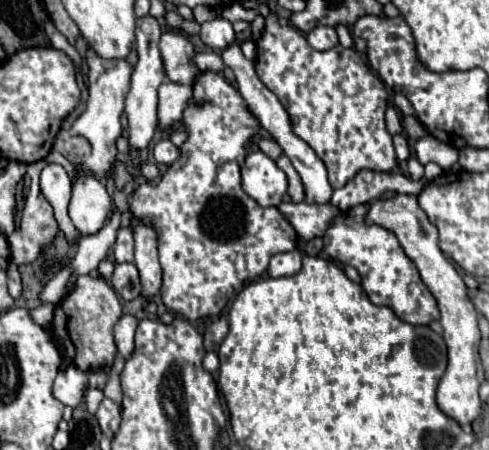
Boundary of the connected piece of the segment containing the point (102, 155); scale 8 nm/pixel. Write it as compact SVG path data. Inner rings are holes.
M90 46L86 52L88 62L88 102L86 110L74 120L70 130L60 130L54 140L54 150L64 152L64 156L74 162L80 170L92 170L96 178L104 180L110 176L112 160L116 158L116 138L122 132L120 116L124 112L124 98L130 90L130 78L134 72L134 66L122 58L122 60L106 60L100 58ZM70 140L84 140L84 142L70 142Z

